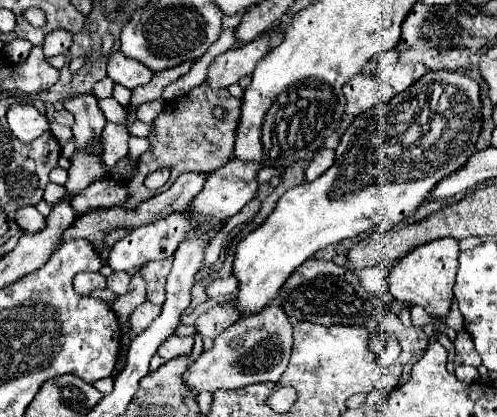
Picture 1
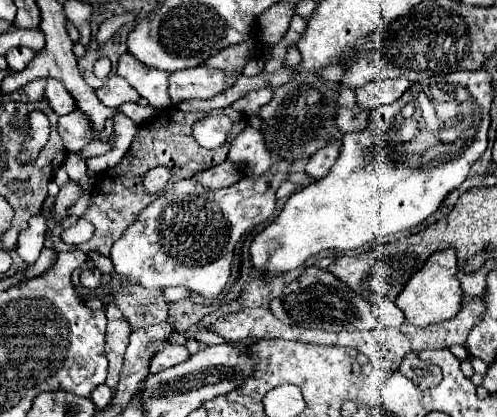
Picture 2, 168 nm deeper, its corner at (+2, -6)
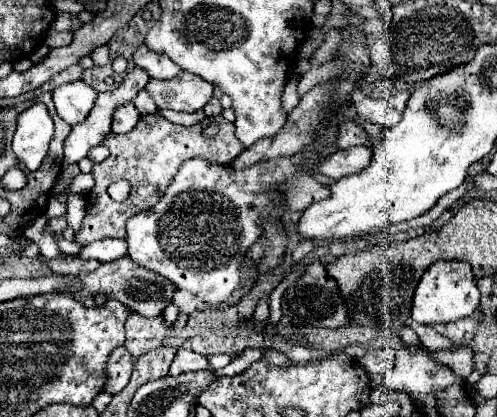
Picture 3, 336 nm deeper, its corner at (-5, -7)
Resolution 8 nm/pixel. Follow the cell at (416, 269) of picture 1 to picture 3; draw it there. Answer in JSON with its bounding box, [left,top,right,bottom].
[412,260,480,324]

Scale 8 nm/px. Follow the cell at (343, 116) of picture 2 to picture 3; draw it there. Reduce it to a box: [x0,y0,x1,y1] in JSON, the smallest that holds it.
[338,120,368,148]

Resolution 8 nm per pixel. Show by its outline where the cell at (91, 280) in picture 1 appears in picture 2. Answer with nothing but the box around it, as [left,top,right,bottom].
[79,267,101,289]

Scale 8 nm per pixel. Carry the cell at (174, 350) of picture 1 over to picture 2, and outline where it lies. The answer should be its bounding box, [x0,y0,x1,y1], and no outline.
[151,343,189,373]

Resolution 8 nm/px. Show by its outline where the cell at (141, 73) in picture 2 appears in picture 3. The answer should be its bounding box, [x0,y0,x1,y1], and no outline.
[132,44,180,80]

